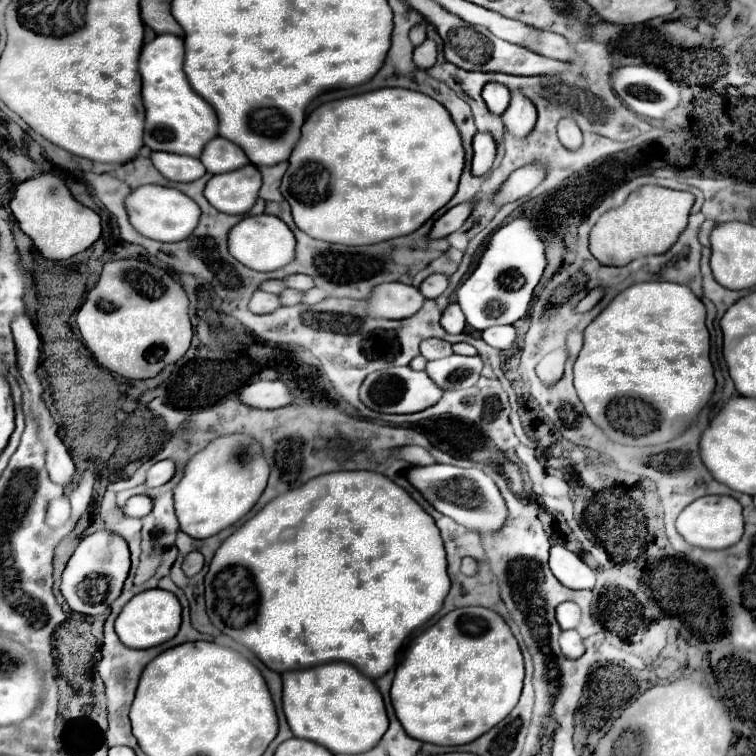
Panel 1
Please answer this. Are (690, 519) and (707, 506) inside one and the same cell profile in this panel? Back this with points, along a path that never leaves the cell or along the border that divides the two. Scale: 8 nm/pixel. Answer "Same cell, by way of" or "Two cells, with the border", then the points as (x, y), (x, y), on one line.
Same cell, by way of (701, 518)

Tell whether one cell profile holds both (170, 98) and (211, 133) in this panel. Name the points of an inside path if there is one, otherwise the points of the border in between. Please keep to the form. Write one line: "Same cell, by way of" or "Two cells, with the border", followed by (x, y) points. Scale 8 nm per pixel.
Same cell, by way of (173, 108), (192, 118), (211, 129)

